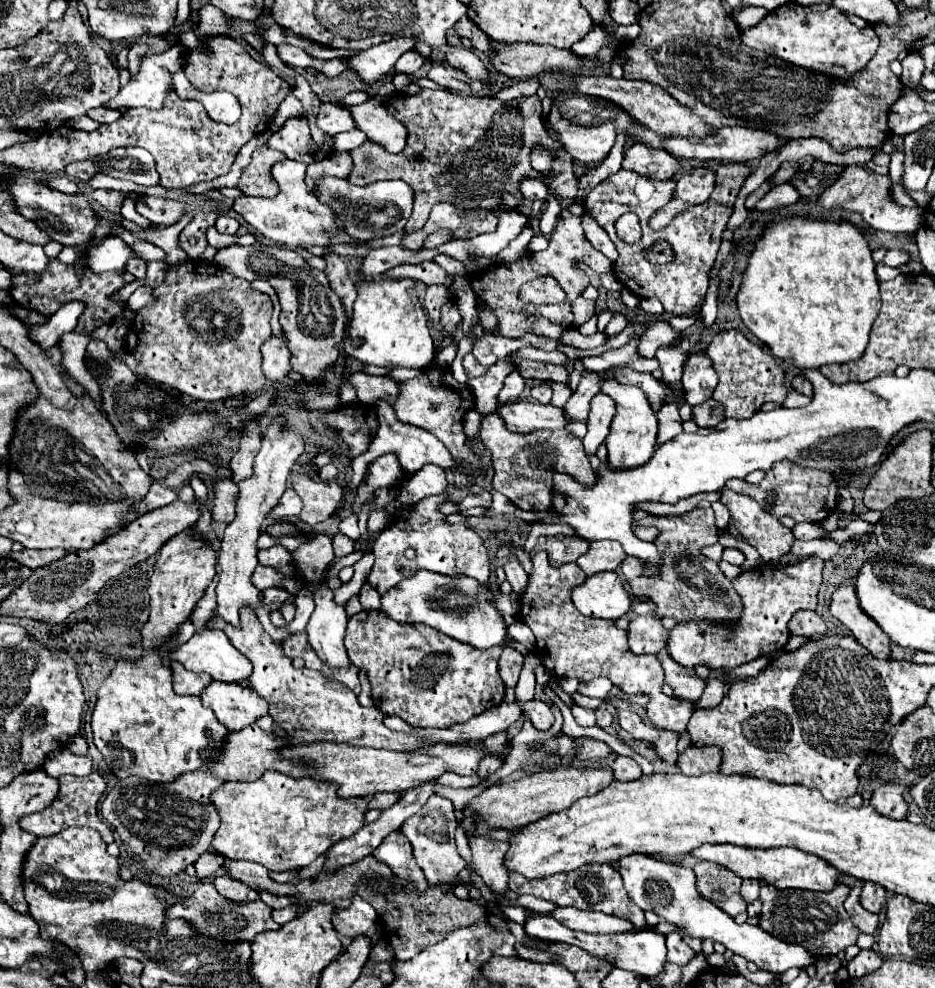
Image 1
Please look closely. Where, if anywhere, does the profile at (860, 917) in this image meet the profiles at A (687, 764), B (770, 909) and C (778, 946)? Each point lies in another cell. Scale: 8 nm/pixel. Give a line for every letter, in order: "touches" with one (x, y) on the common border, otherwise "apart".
A: apart
B: touches (849, 915)
C: apart

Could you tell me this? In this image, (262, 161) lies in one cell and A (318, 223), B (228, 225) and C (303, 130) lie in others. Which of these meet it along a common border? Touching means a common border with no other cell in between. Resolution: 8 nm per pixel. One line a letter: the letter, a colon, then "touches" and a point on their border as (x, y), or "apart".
A: touches (274, 182)
B: apart
C: touches (277, 150)

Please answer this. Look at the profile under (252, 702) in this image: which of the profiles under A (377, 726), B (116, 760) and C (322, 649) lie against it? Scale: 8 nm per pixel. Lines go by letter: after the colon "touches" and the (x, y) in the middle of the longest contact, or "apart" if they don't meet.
A: touches (262, 696)
B: touches (214, 714)
C: apart

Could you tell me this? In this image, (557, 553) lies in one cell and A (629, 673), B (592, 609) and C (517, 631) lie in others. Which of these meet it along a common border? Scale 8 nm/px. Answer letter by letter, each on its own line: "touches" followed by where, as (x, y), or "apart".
A: touches (554, 565)
B: apart
C: apart

